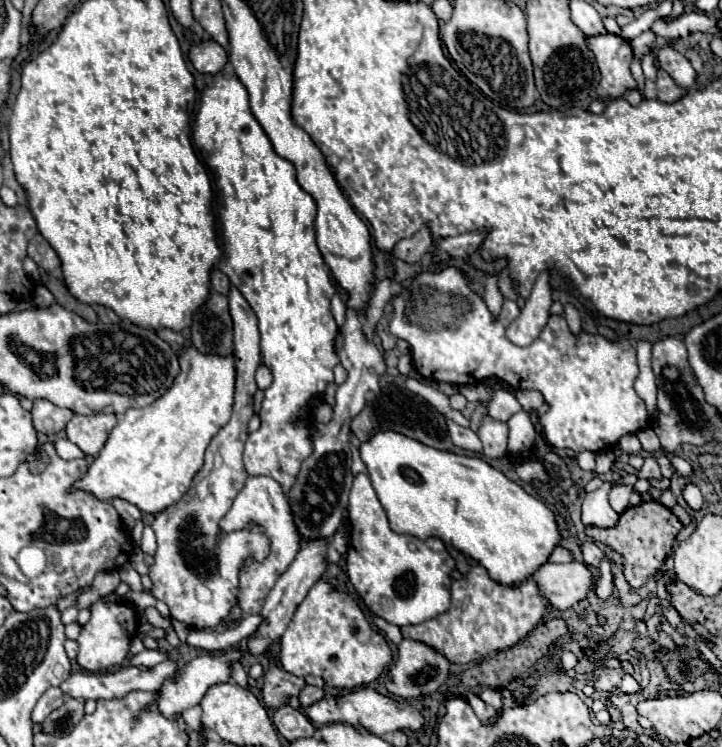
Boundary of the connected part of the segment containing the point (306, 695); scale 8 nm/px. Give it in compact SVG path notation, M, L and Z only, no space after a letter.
M305 685L299 693L299 703L303 709L307 709L309 705L321 701L321 697L325 697L325 691L319 689L319 687L313 687L313 685Z

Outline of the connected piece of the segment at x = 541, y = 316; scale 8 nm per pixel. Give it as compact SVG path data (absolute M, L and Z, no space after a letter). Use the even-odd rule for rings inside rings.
M541 273L539 279L535 281L535 287L521 309L521 315L509 325L507 337L515 345L531 345L543 327L549 321L549 309L551 309L551 287L549 287L549 273Z

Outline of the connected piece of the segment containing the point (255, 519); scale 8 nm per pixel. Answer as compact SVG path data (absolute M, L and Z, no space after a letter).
M267 475L249 477L245 481L245 487L235 497L231 509L227 511L225 519L221 519L223 533L229 533L231 529L235 529L235 531L247 529L251 525L259 525L263 529L271 547L269 547L269 555L263 561L249 557L245 561L245 567L241 567L241 571L239 571L239 587L241 587L239 605L241 605L241 611L247 615L261 611L269 589L275 585L279 575L289 567L289 563L295 559L295 555L299 551L297 529L293 529L293 513L289 513L289 503L285 501L285 493L273 477L267 477Z

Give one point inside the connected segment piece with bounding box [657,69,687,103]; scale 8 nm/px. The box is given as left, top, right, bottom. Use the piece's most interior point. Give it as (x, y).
(669, 91)

